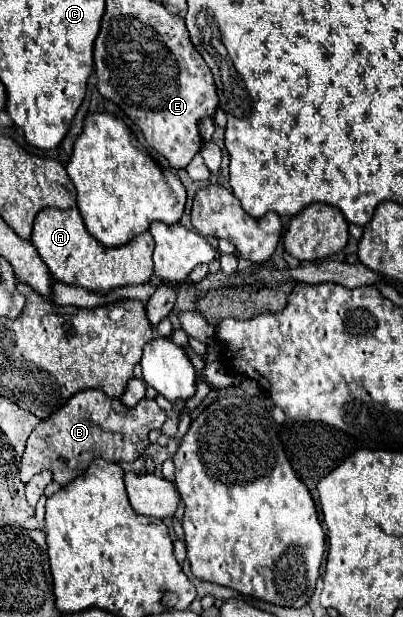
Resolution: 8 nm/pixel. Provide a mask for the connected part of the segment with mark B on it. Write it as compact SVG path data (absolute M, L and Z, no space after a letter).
M101 389L81 391L33 429L21 461L21 481L29 483L33 475L49 469L59 485L67 485L89 467L93 457L111 463L131 463L149 447L149 431L161 429L165 419L167 415L155 399L141 399L135 409L129 411L119 399L109 399Z

